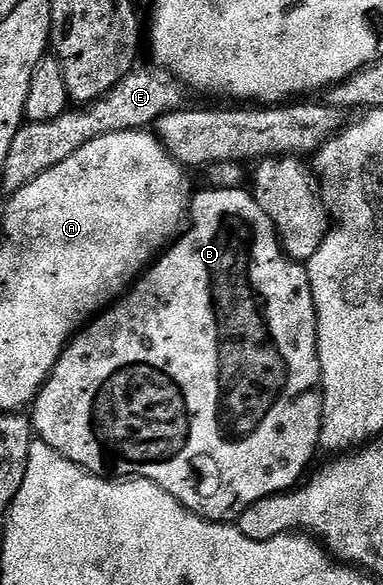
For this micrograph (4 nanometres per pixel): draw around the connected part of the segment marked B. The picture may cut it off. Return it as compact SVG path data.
M205 189L201 193L196 192L192 196L189 210L189 228L140 276L132 288L128 289L106 312L96 316L90 324L80 329L71 338L70 345L64 349L61 359L51 372L51 376L47 378L47 382L43 385L42 391L35 398L29 416L38 440L45 442L49 447L53 447L53 451L57 451L62 457L73 462L73 464L80 465L88 473L93 473L96 477L106 477L108 479L151 481L157 487L165 490L169 495L173 495L173 499L177 499L186 509L191 510L192 513L198 513L200 517L216 523L238 522L241 514L249 507L253 507L253 503L257 503L266 497L273 497L280 493L294 490L304 480L305 474L308 472L307 464L314 459L315 449L317 453L317 450L320 448L319 432L323 426L323 368L319 362L319 348L317 347L315 300L313 299L313 291L311 290L306 268L300 262L292 261L283 252L279 235L275 231L275 224L271 222L269 215L265 211L261 211L261 207L255 202L254 196L248 190L246 193L243 189Z

